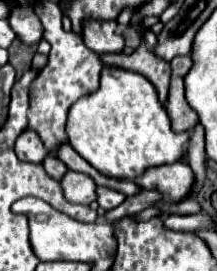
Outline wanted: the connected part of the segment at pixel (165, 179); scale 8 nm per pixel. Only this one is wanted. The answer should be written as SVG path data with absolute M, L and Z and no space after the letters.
M179 161L171 167L155 167L155 171L145 171L143 179L135 179L135 183L143 189L159 191L171 201L183 201L195 185L195 173L187 163Z

